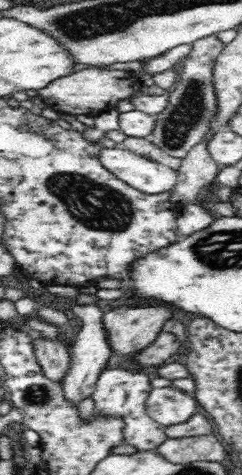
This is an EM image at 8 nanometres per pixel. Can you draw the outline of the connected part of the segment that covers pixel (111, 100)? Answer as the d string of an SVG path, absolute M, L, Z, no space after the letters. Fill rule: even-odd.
M90 66L60 79L55 79L46 87L39 89L38 93L50 112L54 114L95 115L101 112L110 112L120 100L129 98L134 92L140 91L142 87L142 80L136 72Z

